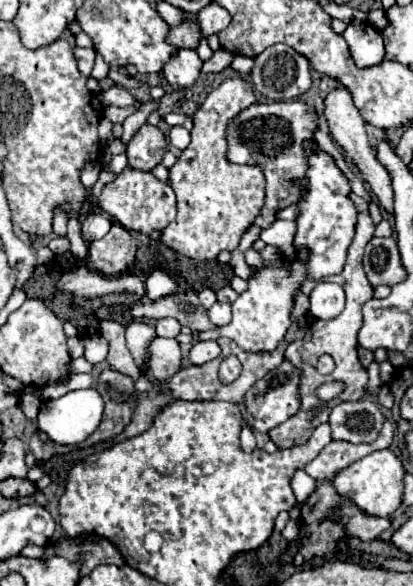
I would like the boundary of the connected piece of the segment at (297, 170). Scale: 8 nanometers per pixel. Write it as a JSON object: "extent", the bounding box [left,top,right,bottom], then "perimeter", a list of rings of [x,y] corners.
{"extent":[226,100,316,228],"perimeter":[[[300,100],[252,104],[230,122],[226,132],[226,140],[230,144],[228,160],[234,164],[258,164],[266,176],[266,204],[254,220],[256,226],[268,228],[282,208],[300,200],[300,192],[304,190],[294,186],[292,180],[302,180],[308,170],[308,152],[304,150],[304,142],[312,142],[316,130],[316,110]]]}

